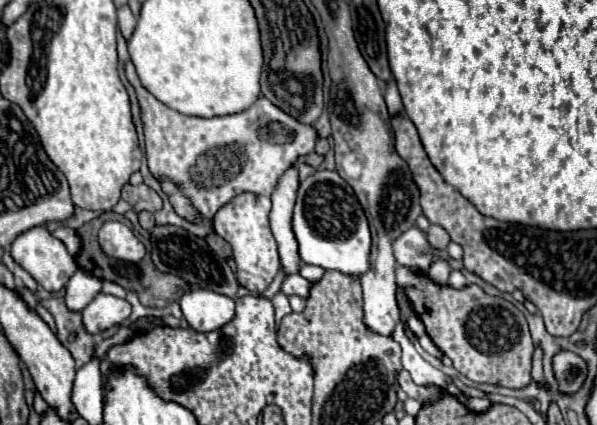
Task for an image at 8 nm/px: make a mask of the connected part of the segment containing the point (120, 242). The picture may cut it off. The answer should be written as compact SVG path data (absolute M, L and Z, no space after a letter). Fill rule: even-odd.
M106 222L102 226L100 246L108 256L124 262L140 262L146 255L146 247L141 240L120 222Z

